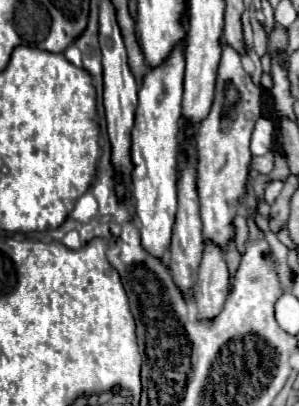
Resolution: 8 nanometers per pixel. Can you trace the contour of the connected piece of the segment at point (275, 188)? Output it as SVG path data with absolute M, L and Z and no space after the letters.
M273 180L264 190L264 200L270 205L275 202L277 196L281 193L283 184L282 181Z

